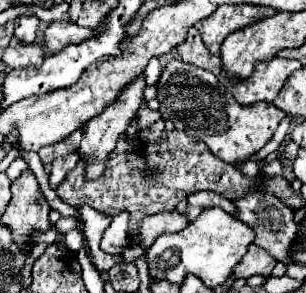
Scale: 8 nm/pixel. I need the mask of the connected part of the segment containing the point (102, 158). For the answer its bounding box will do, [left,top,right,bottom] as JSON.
[80,76,144,180]

